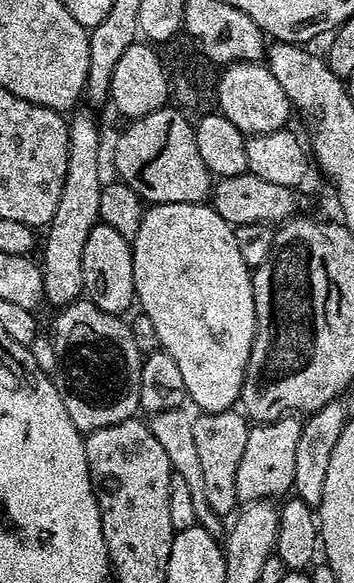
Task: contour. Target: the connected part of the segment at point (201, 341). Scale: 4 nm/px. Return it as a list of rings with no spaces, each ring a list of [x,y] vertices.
[[[158,202],[145,209],[142,228],[138,228],[138,236],[131,239],[131,244],[136,302],[142,313],[150,316],[150,321],[154,323],[154,332],[158,332],[158,340],[162,349],[170,356],[174,356],[178,369],[182,371],[182,381],[186,383],[186,392],[190,402],[197,406],[195,408],[197,411],[206,414],[217,414],[223,410],[233,409],[240,400],[240,389],[244,383],[244,369],[250,360],[250,348],[254,344],[254,332],[256,331],[254,292],[252,291],[253,271],[238,253],[235,229],[226,220],[222,220],[222,216],[218,216],[218,212],[212,209],[211,205],[199,202],[191,202],[190,204],[162,204]]]

